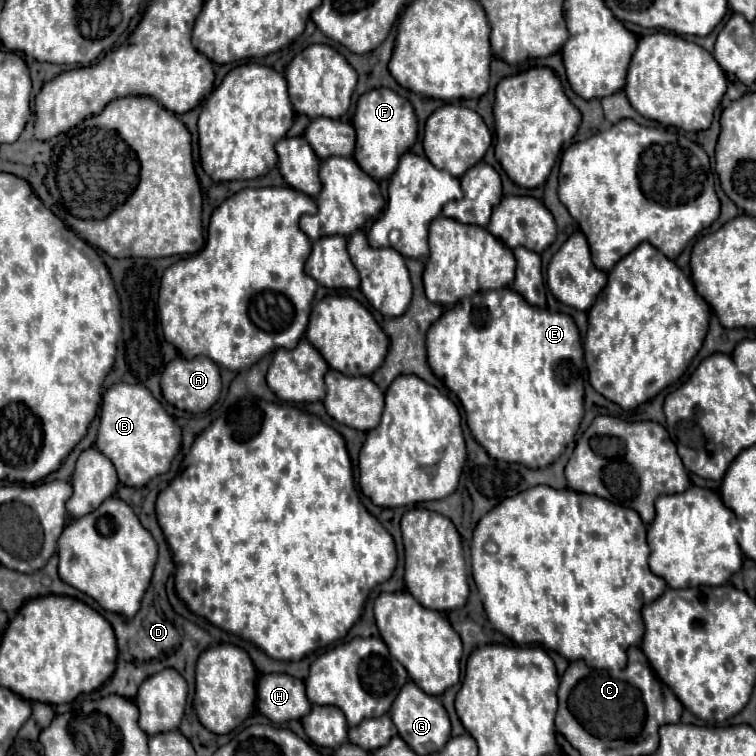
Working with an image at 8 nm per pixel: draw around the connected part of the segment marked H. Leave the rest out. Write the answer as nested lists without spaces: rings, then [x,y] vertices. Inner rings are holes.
[[[263,674],[257,686],[257,708],[275,724],[285,724],[289,720],[301,720],[309,714],[311,702],[307,702],[305,686],[301,680],[287,674]]]

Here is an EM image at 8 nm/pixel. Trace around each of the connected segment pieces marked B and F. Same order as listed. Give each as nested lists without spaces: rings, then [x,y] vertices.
[[[115,384],[103,394],[101,426],[95,448],[105,454],[117,468],[119,482],[129,488],[141,488],[151,478],[165,474],[171,460],[181,448],[181,430],[175,420],[161,408],[153,394],[141,384]]]
[[[375,88],[359,98],[353,126],[357,130],[357,148],[353,158],[359,162],[361,170],[375,180],[391,178],[401,154],[405,154],[417,140],[417,116],[413,106],[407,98],[401,98],[389,88]]]

